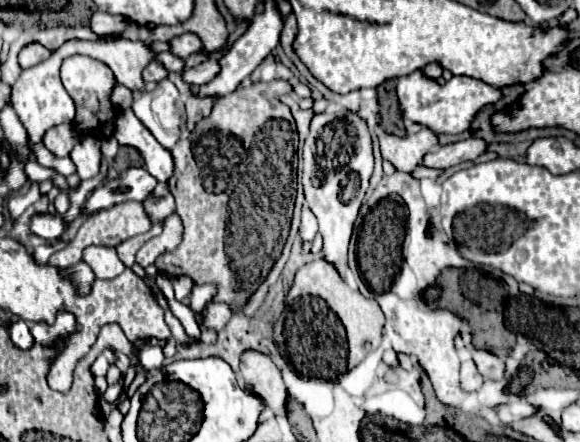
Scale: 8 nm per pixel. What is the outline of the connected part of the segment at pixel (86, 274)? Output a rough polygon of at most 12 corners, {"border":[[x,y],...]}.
{"border":[[83,261],[69,267],[69,277],[87,293],[95,279],[91,267]]}

